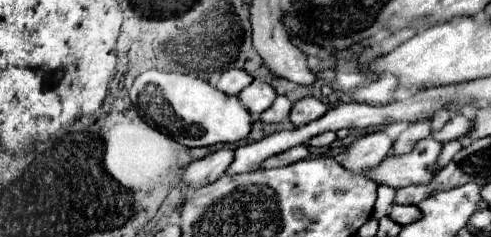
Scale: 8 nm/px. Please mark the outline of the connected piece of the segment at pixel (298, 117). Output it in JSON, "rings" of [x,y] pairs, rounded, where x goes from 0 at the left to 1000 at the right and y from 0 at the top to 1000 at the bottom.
{"rings":[[[621,409],[621,418],[613,418],[597,443],[593,511],[597,511],[601,536],[609,536],[609,527],[621,527],[621,519],[633,519],[633,511],[650,502],[654,485],[662,485],[662,468],[666,468],[662,435],[654,435],[642,409]]]}

